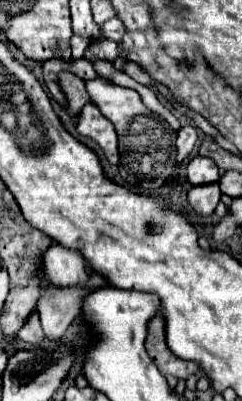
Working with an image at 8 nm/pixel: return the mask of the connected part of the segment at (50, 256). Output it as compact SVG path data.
M51 246L45 256L43 256L43 274L49 268L49 276L43 276L47 282L57 284L57 286L75 286L75 284L85 284L87 282L87 270L85 270L85 262L83 256L79 254L79 250L67 250L63 246Z

